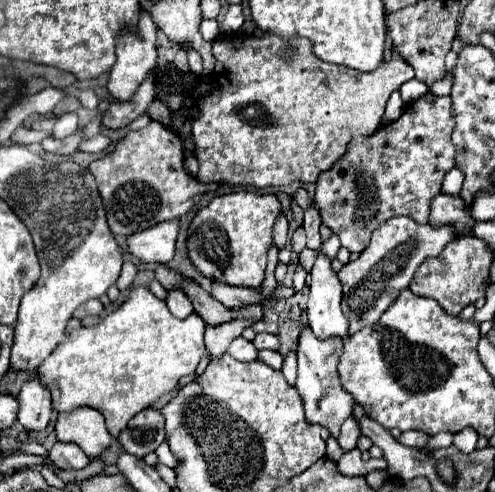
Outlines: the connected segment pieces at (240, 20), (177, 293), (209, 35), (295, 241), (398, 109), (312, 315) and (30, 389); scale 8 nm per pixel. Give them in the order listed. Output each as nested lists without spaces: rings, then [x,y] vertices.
[[[230,6],[228,8],[228,14],[222,22],[222,30],[224,32],[236,32],[240,26],[244,24],[244,16],[242,16],[242,6]]]
[[[182,288],[168,290],[166,304],[168,304],[170,312],[172,312],[176,318],[186,318],[188,314],[192,314],[192,312],[194,312],[194,308],[192,308],[192,302],[190,302],[188,294],[186,294]]]
[[[202,20],[200,32],[202,32],[202,38],[204,38],[204,40],[214,40],[214,36],[220,34],[216,20]]]
[[[300,226],[292,236],[292,250],[299,254],[306,247],[306,235],[304,228]]]
[[[394,92],[386,104],[386,112],[384,112],[384,118],[382,118],[382,124],[388,124],[388,122],[394,122],[404,110],[404,102],[400,98],[400,92]]]
[[[318,252],[316,262],[310,270],[310,296],[308,296],[308,322],[318,338],[342,336],[346,338],[348,320],[340,310],[342,284],[338,274],[332,270],[332,260]]]
[[[38,374],[22,384],[18,402],[18,422],[26,430],[44,430],[48,426],[52,414],[52,398],[50,390],[46,390]]]

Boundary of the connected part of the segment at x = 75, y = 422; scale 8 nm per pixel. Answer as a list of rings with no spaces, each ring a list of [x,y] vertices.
[[[76,408],[70,412],[60,412],[54,426],[58,442],[72,442],[86,452],[86,456],[96,458],[108,446],[112,436],[104,426],[104,416],[94,408]]]

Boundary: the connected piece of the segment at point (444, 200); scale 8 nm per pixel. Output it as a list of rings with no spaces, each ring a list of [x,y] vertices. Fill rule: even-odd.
[[[440,192],[438,196],[434,196],[430,206],[430,224],[454,224],[460,234],[468,234],[474,226],[474,220],[466,216],[460,196],[448,196]]]

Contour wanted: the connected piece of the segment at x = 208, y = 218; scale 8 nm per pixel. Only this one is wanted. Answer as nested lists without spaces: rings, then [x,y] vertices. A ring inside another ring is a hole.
[[[230,192],[216,196],[192,220],[188,230],[188,256],[196,270],[208,278],[232,286],[258,288],[264,280],[266,252],[272,244],[272,226],[280,214],[280,202],[274,194]]]

